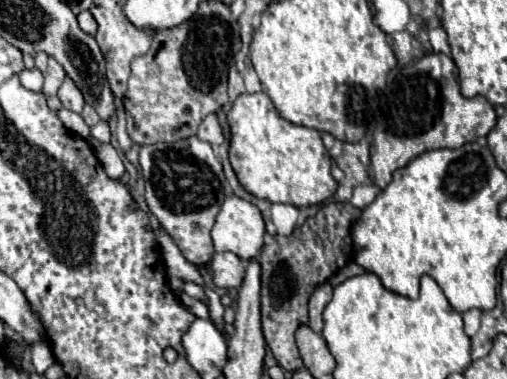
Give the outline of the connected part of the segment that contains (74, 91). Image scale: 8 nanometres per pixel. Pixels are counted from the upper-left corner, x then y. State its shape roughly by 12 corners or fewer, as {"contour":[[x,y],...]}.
{"contour":[[70,78],[60,86],[62,106],[80,114],[84,98]]}

